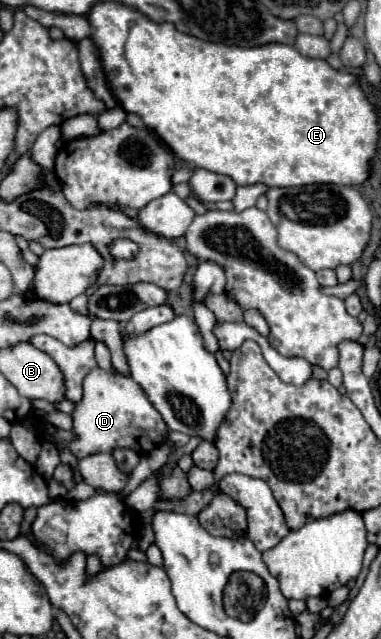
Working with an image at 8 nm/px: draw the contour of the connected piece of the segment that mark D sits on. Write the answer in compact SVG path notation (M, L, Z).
M94 368L84 378L84 398L72 412L76 440L68 444L70 452L80 460L98 452L112 452L116 448L132 448L138 454L148 454L160 446L166 434L166 422L158 410L148 402L144 390L130 378L118 372L104 372Z

